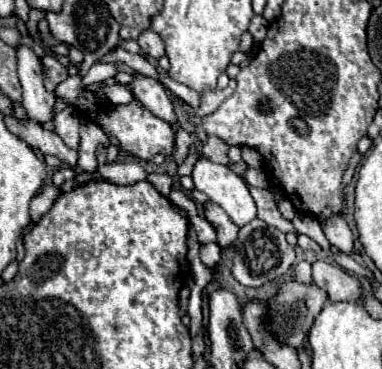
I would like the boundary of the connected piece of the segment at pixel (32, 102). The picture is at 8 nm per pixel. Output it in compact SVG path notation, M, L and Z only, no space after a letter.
M17 46L17 70L23 86L23 106L33 122L45 122L53 116L55 94L43 88L39 56L29 46Z

